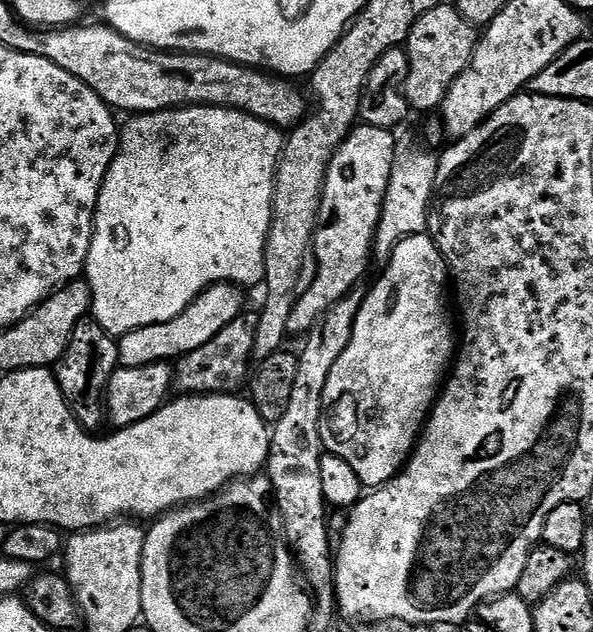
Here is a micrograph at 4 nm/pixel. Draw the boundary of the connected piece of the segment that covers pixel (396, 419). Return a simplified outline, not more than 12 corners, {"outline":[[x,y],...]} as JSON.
{"outline":[[405,237],[325,382],[323,447],[403,470],[457,356],[447,263]]}

